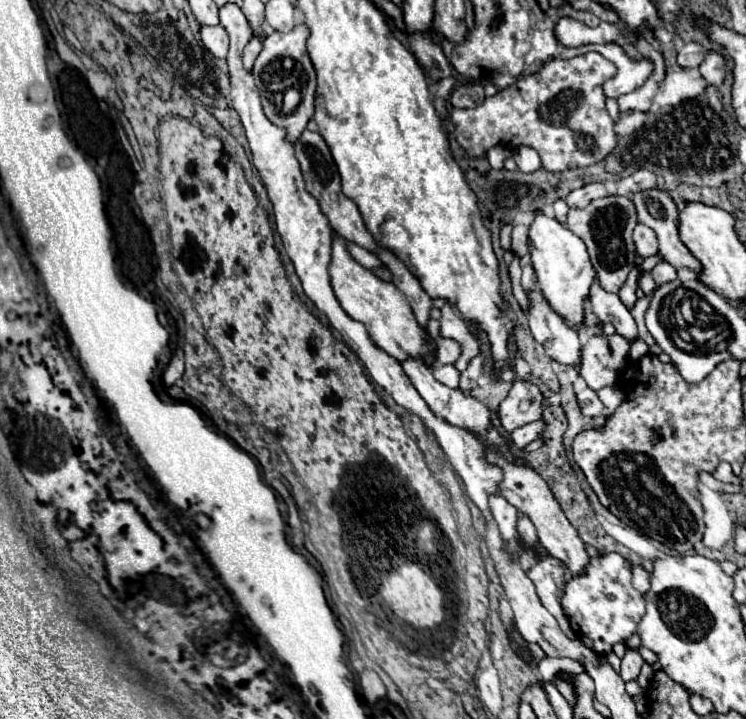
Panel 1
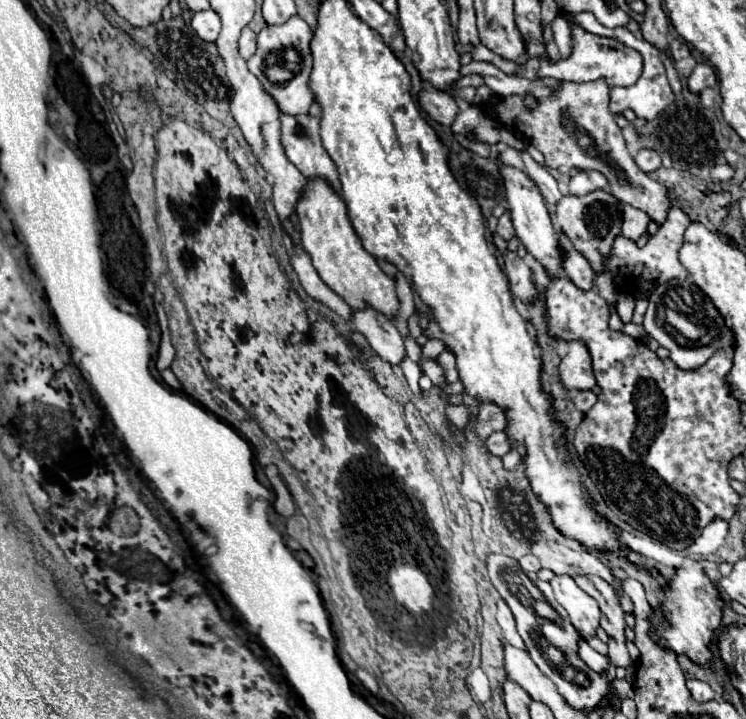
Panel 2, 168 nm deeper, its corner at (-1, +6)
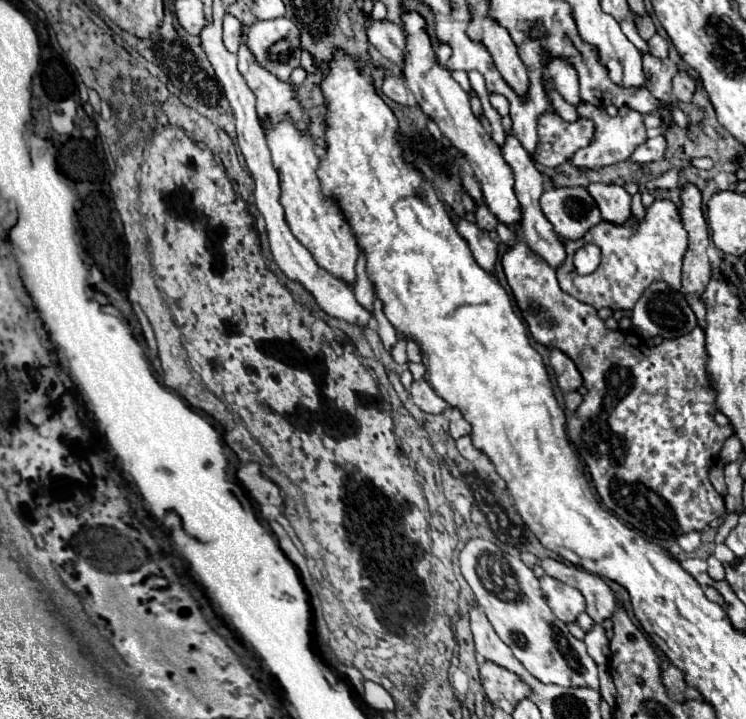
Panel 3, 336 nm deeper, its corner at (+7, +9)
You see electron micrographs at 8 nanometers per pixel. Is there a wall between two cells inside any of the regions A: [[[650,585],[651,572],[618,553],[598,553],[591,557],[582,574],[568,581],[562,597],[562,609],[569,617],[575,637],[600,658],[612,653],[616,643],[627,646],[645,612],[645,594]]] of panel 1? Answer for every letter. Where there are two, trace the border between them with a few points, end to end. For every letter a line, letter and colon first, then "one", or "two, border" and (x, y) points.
A: two, border (631, 563), (631, 584), (644, 594)

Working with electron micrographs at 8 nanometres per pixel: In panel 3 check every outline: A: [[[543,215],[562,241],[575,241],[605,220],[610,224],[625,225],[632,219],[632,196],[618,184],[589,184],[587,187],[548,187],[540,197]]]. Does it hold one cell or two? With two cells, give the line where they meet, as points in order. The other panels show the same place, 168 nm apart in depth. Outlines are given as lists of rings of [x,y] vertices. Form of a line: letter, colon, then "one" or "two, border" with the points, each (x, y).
A: two, border (586, 187), (595, 203), (603, 219)

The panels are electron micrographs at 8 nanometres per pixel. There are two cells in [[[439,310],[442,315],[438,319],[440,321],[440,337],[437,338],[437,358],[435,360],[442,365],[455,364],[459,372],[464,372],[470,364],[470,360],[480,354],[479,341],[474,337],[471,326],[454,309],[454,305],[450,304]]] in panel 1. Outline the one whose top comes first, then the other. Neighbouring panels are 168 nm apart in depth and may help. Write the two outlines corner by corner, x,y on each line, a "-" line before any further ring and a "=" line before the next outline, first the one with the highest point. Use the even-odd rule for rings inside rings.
450,304
439,310
442,313
438,319
440,337
454,339
460,343
462,354
455,367
459,372
464,372
470,360
480,354
479,341
474,337
471,326
454,309
454,305
=
438,337
437,338
437,358
435,359
442,365
448,363
456,364
462,354
462,346
454,339

